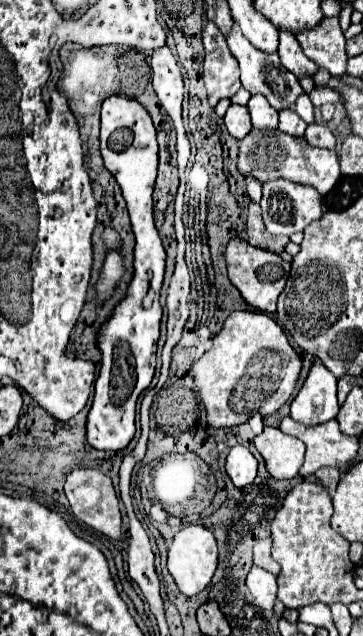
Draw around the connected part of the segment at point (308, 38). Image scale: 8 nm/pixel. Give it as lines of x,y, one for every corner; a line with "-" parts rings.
323,18
319,28
313,28
311,32
299,32
297,40
305,56
327,68
331,76
347,74
347,38
337,18

